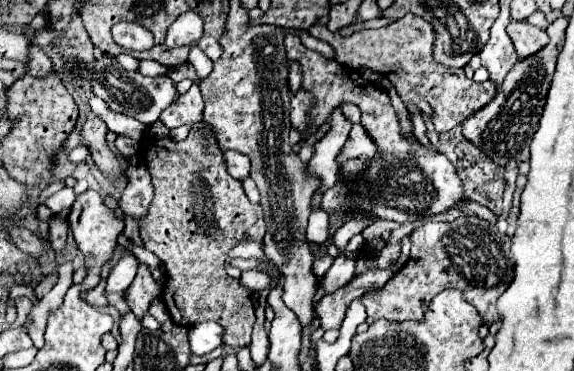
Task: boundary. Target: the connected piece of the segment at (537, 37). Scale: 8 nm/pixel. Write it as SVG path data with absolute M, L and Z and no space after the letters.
M510 21L508 25L508 35L520 55L520 59L540 51L548 43L548 35L544 29L528 25L526 21Z

